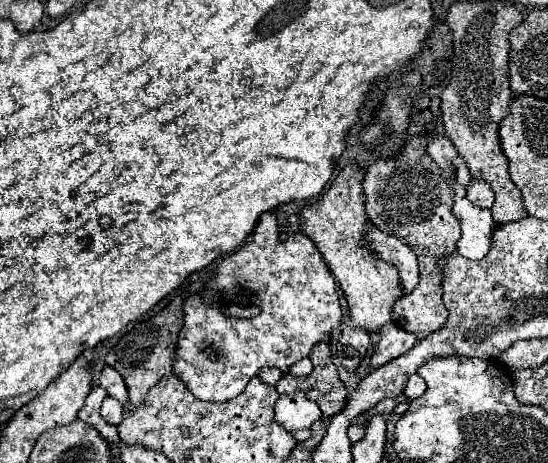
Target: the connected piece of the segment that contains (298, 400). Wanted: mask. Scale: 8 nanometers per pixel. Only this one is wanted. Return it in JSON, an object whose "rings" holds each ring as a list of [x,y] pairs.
{"rings":[[[302,391],[280,395],[274,411],[276,411],[276,421],[288,431],[308,429],[314,421],[322,417],[318,405],[310,401]]]}

